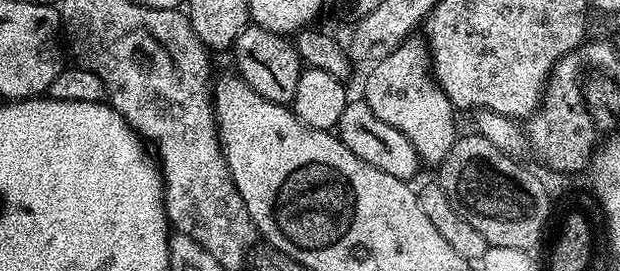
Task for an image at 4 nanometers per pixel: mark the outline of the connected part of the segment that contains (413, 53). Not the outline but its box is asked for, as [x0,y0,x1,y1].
[363,35,451,167]

